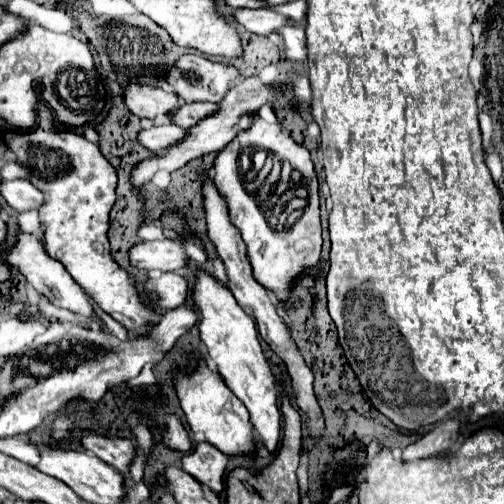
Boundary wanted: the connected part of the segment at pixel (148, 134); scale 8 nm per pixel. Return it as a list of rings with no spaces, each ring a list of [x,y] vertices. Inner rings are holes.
[[[163,124],[163,126],[153,126],[149,130],[139,132],[139,142],[149,148],[151,152],[161,152],[167,150],[169,146],[181,142],[187,136],[187,130],[175,124]]]

